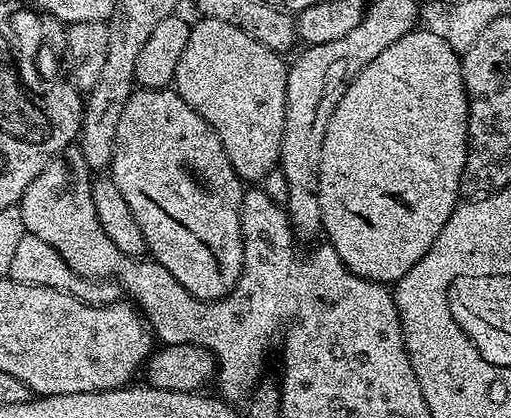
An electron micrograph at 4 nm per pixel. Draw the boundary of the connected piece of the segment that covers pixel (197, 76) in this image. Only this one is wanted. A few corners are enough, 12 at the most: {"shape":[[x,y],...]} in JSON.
{"shape":[[200,19],[174,89],[234,173],[280,161],[289,68]]}

